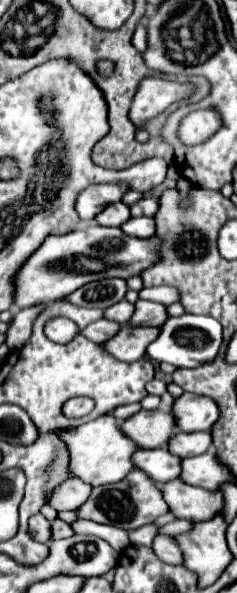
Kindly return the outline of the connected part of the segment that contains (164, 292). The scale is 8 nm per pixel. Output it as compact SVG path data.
M157 286L157 288L143 288L139 292L141 300L151 300L151 302L159 302L159 304L173 304L179 300L179 294L175 288L169 286Z

